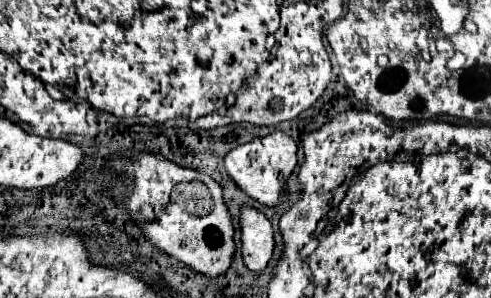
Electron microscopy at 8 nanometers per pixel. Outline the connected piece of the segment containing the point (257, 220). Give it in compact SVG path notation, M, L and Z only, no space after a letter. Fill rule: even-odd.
M243 207L241 211L241 241L243 241L243 259L245 265L261 273L269 265L275 249L271 221L257 209Z

